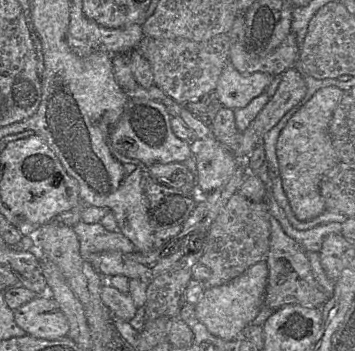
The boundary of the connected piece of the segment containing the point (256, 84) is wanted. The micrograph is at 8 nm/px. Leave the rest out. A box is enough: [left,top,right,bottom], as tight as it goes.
[215,61,274,109]

